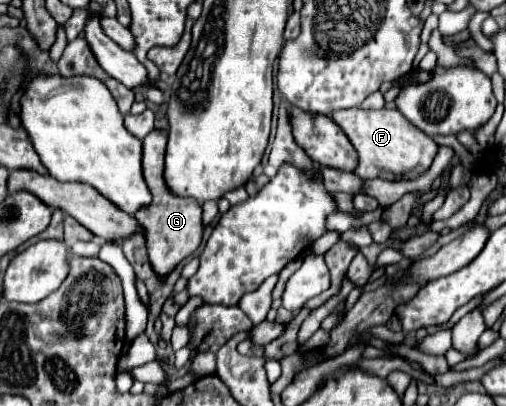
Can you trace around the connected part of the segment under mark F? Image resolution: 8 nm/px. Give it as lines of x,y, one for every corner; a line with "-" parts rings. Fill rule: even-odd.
350,108
350,110
338,110
332,114
334,122
342,126
342,130
350,136
350,142
354,142
354,148
358,150
360,164
356,174
362,178
390,178
390,176
402,176
402,180
414,180
426,170
430,170
436,154
438,144
422,134
414,124
406,122
398,110
362,110
362,108

